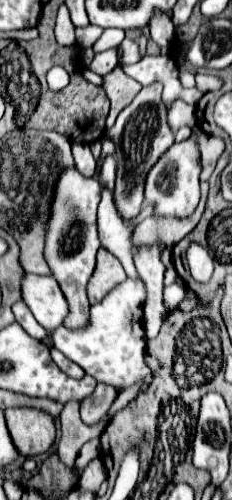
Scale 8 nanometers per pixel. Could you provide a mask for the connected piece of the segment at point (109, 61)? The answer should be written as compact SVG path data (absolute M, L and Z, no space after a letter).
M112 48L95 54L93 62L91 62L91 70L99 76L105 76L107 72L111 72L118 65L118 57L116 48Z

